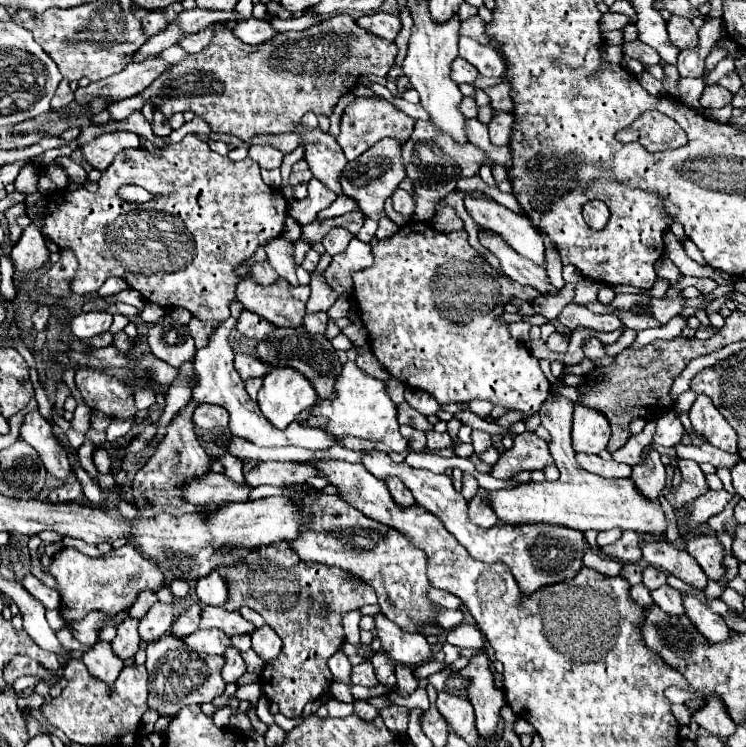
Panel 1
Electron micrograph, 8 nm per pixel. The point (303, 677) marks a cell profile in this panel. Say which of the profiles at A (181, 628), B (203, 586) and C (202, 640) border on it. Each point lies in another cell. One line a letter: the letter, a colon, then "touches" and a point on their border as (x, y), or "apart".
A: touches (198, 616)
B: touches (226, 591)
C: touches (216, 628)

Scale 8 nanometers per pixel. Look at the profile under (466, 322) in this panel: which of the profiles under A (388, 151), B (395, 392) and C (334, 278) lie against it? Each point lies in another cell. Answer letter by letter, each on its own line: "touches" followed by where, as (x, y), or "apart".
A: touches (389, 236)
B: touches (398, 379)
C: touches (362, 270)

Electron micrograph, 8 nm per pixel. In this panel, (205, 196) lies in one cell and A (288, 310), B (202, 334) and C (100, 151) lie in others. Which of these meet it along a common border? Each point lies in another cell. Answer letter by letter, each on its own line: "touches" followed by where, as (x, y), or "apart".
A: touches (236, 288)
B: touches (205, 319)
C: touches (120, 153)

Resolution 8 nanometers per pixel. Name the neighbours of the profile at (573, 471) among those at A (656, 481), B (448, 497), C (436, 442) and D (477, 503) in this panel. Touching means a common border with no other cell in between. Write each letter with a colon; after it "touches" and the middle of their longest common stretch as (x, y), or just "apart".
A: touches (641, 493)
B: touches (541, 523)
C: apart
D: touches (490, 508)

